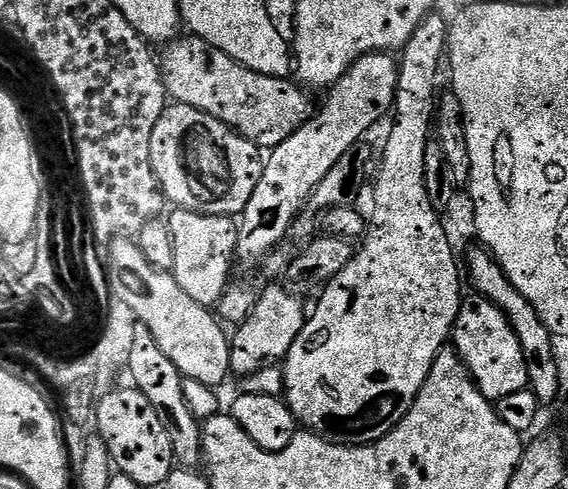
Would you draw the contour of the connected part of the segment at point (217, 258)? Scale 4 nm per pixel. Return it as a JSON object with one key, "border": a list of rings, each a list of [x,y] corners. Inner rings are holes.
{"border":[[[179,208],[171,211],[171,216],[168,216],[168,223],[170,225],[170,233],[172,234],[172,246],[176,249],[176,266],[173,270],[173,276],[176,282],[180,282],[180,290],[184,290],[184,294],[188,294],[188,298],[192,298],[192,302],[200,302],[207,306],[217,305],[218,301],[222,299],[227,288],[231,287],[232,280],[230,280],[230,271],[236,268],[236,257],[238,254],[238,226],[237,223],[229,216],[205,216],[199,212],[189,212],[186,208]]]}

